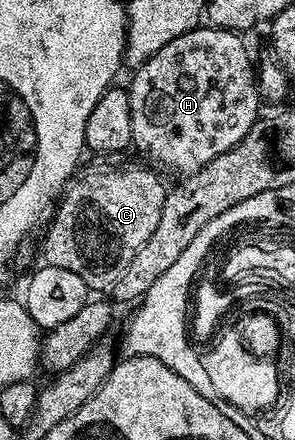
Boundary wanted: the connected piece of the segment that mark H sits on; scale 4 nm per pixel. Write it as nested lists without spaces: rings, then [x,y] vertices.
[[[203,27],[191,28],[185,34],[173,38],[173,42],[161,46],[157,54],[134,69],[135,77],[127,88],[134,151],[148,156],[152,165],[160,164],[155,166],[164,173],[176,172],[176,177],[179,178],[191,176],[213,162],[213,158],[237,146],[237,142],[241,142],[241,138],[249,134],[249,130],[261,116],[257,68],[254,63],[251,65],[251,56],[243,45],[244,37],[238,32],[232,32],[230,28]]]

